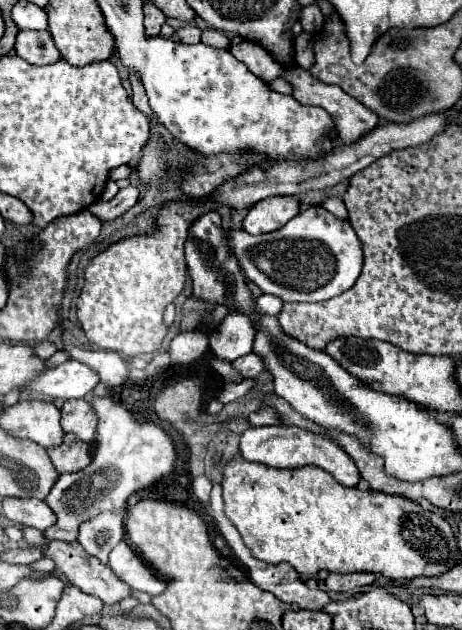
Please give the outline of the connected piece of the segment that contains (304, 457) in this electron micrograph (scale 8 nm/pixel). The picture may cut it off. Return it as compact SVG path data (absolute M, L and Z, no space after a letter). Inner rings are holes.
M280 425L250 427L242 433L240 453L246 461L254 461L278 469L298 469L304 465L316 465L320 469L326 469L344 487L356 487L360 481L360 471L356 463L346 455L342 447L338 447L334 441L330 441L324 435L314 435L312 431L304 431L298 427L280 427Z

